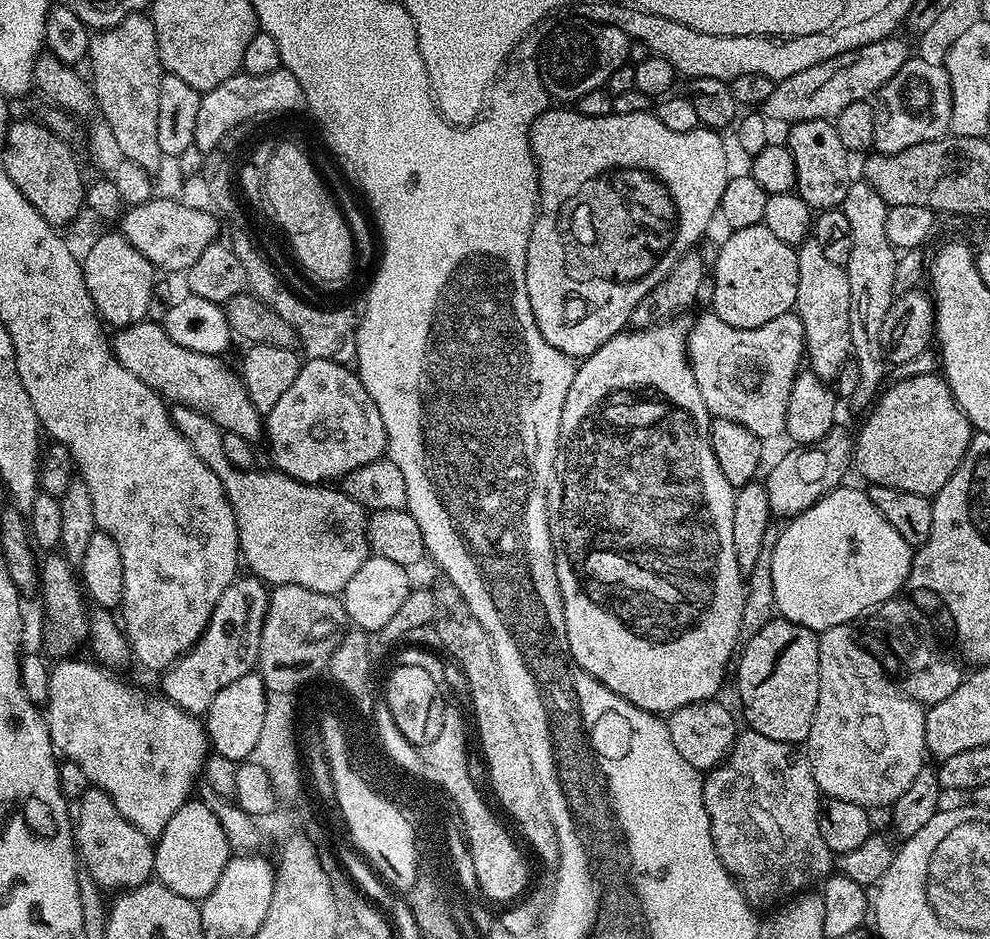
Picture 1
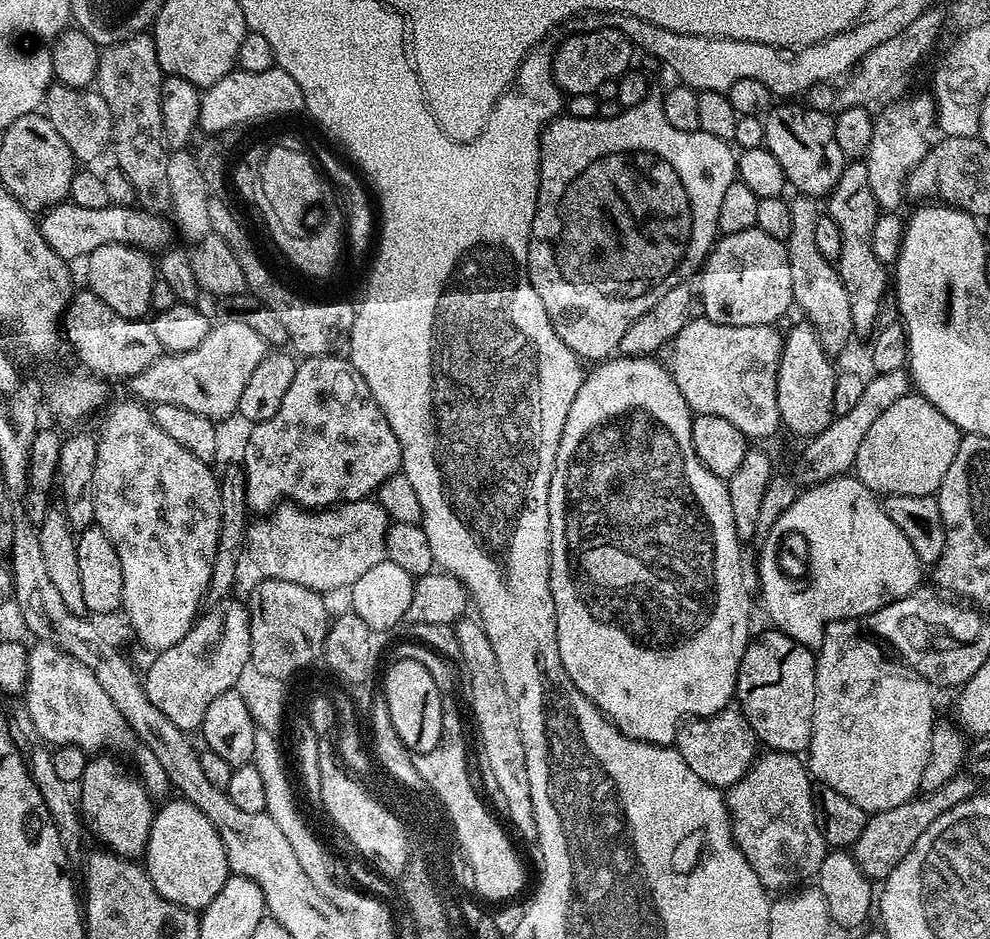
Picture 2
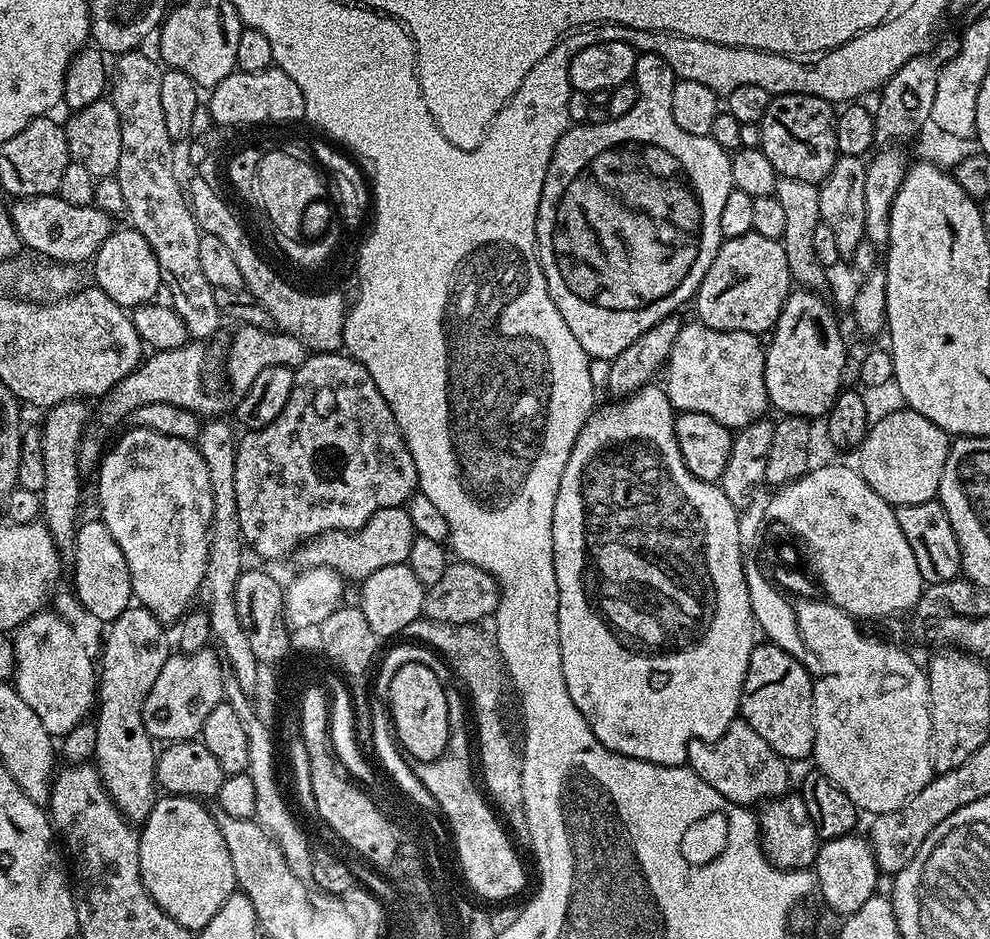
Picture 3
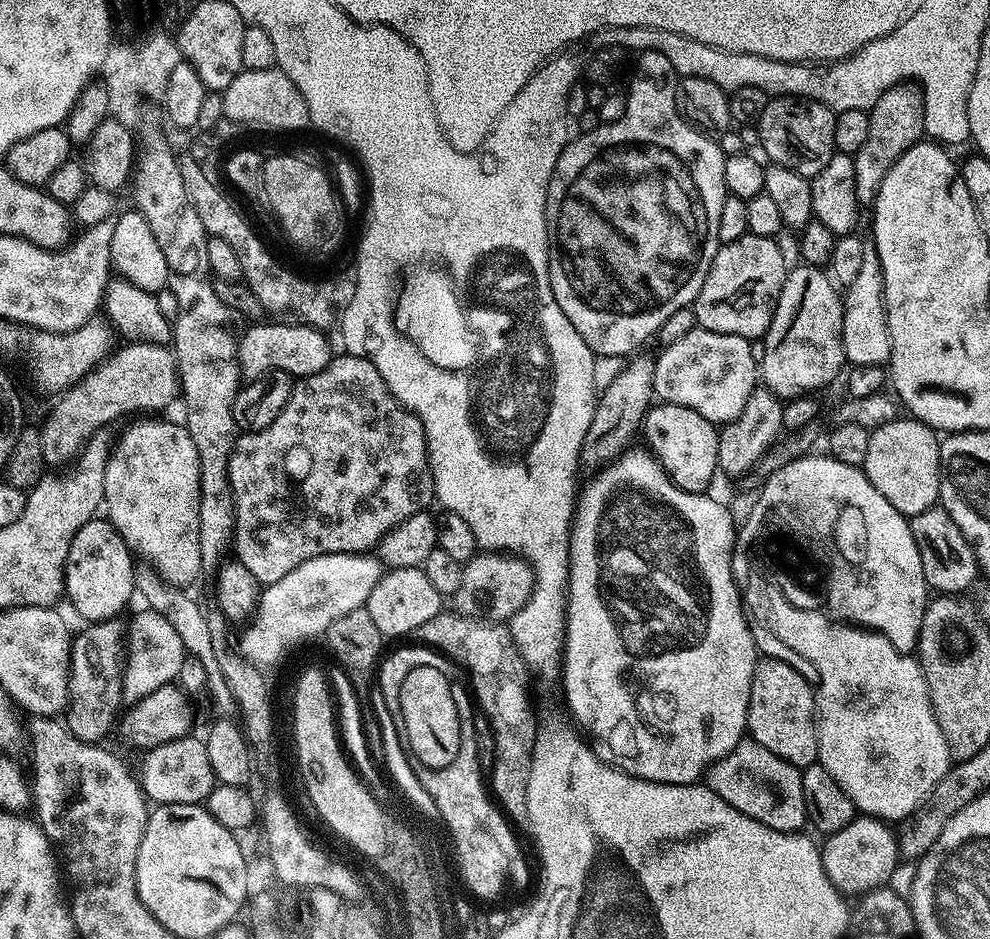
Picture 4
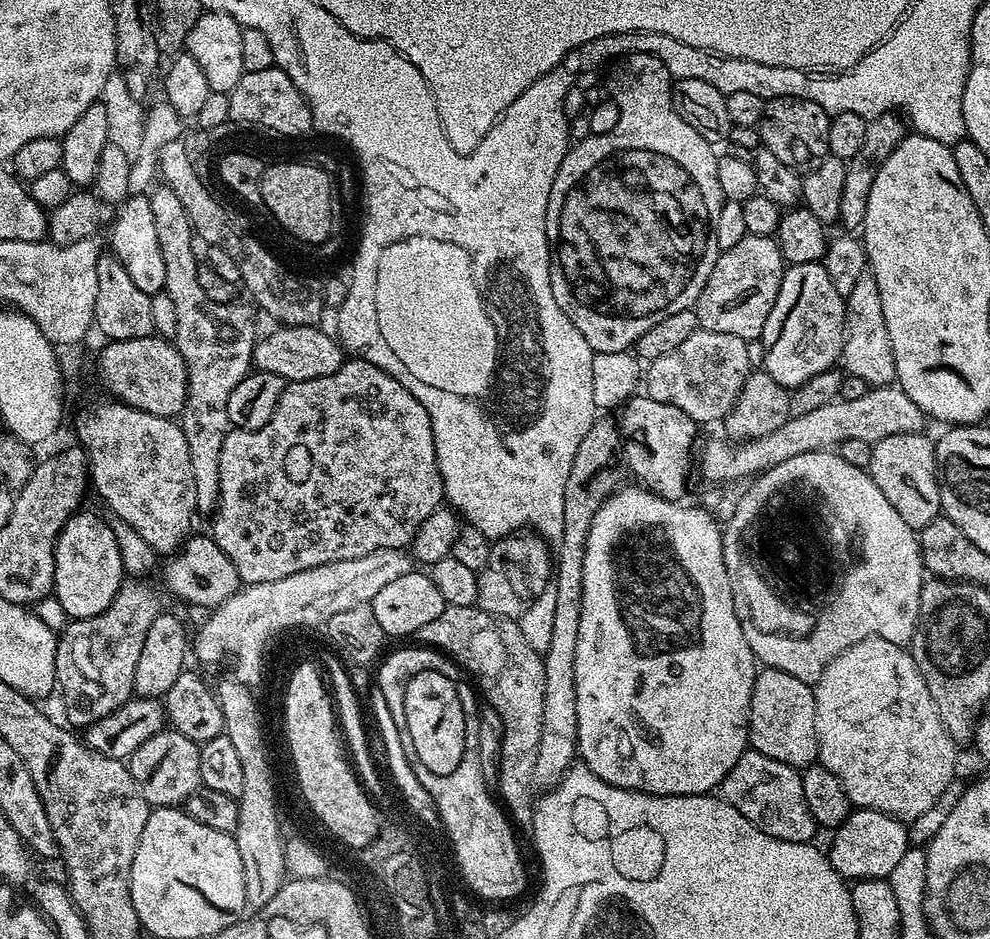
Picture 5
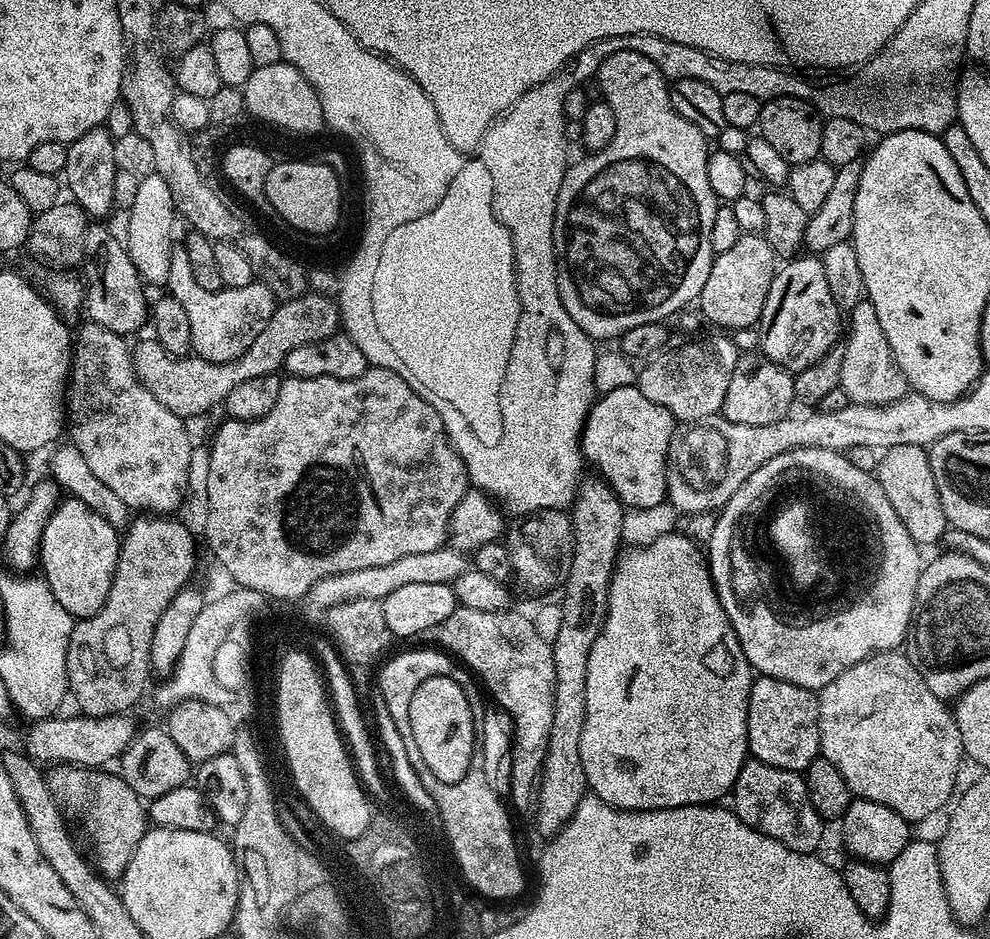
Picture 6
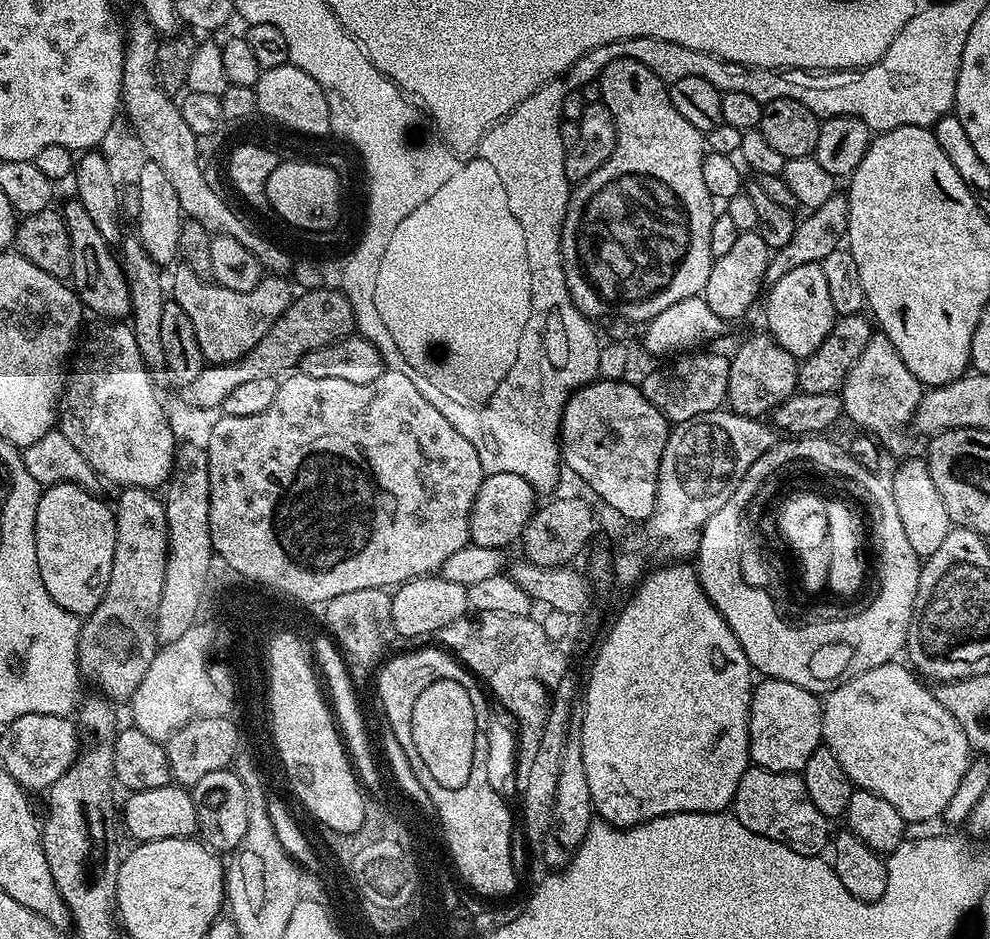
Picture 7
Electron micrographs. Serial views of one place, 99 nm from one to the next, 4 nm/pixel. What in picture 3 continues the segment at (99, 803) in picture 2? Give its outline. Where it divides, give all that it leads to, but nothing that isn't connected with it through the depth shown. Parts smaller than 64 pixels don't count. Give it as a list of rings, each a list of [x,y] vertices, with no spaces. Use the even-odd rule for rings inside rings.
[[[129,606],[118,618],[107,625],[108,633],[104,636],[104,653],[98,656],[98,707],[94,712],[96,730],[96,754],[94,767],[100,773],[102,782],[110,794],[110,798],[118,806],[124,819],[133,825],[143,825],[150,810],[158,799],[156,782],[157,745],[146,730],[142,710],[146,698],[150,694],[150,686],[154,686],[154,678],[158,678],[162,666],[166,666],[170,655],[168,636],[165,625],[148,608]]]

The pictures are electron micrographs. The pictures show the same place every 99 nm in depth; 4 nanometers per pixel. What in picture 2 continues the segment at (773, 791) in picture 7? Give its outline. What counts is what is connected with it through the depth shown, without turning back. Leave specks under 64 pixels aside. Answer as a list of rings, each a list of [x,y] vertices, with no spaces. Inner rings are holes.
[[[729,706],[713,716],[689,718],[680,725],[674,746],[686,758],[686,766],[707,784],[727,790],[752,768],[758,755],[758,741],[750,722],[740,713],[739,707]]]

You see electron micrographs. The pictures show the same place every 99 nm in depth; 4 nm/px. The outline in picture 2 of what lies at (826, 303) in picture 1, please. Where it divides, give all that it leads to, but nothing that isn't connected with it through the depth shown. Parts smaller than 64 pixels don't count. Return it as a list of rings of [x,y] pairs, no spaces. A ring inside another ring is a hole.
[[[803,194],[797,195],[790,203],[792,226],[790,238],[786,242],[790,258],[790,276],[794,281],[792,299],[795,307],[804,311],[803,319],[812,325],[818,342],[830,353],[836,354],[854,340],[852,319],[850,318],[850,298],[846,294],[846,286],[842,286],[842,278],[834,267],[833,261],[822,258],[818,254],[818,245],[814,243],[818,218],[822,214],[815,199]]]

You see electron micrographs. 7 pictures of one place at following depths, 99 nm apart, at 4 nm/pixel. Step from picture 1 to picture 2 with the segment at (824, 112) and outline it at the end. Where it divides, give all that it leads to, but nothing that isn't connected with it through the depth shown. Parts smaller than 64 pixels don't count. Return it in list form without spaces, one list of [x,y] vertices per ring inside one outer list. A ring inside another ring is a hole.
[[[933,6],[927,8],[906,30],[894,34],[894,38],[886,38],[886,42],[880,42],[874,46],[862,59],[857,62],[850,75],[843,81],[844,85],[836,92],[836,84],[825,82],[815,84],[806,93],[807,103],[814,110],[822,110],[829,114],[835,114],[847,108],[868,108],[875,100],[880,100],[883,96],[888,96],[916,67],[920,64],[920,59],[931,50],[936,44],[936,39],[940,36],[940,31],[946,28],[949,23],[949,9]]]

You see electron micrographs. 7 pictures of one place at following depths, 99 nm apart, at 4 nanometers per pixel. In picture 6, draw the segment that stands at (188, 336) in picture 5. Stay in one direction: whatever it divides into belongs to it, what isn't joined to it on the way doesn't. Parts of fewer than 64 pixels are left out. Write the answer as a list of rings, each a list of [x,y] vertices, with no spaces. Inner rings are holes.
[[[183,246],[173,247],[170,254],[166,292],[186,310],[187,321],[190,322],[191,351],[215,364],[231,364],[233,360],[237,360],[254,342],[254,338],[262,334],[276,312],[278,303],[271,290],[259,282],[241,288],[223,287],[218,290],[206,290],[203,286],[198,286],[198,281],[190,270],[190,257],[186,255]]]

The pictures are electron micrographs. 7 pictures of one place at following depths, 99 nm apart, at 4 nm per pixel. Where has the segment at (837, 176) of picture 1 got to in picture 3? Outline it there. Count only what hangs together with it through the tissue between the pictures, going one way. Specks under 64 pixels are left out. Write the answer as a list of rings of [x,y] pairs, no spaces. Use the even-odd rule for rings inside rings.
[[[810,94],[773,96],[759,125],[759,147],[780,176],[802,178],[802,182],[814,185],[828,177],[838,155],[834,138],[834,108],[829,101]]]

